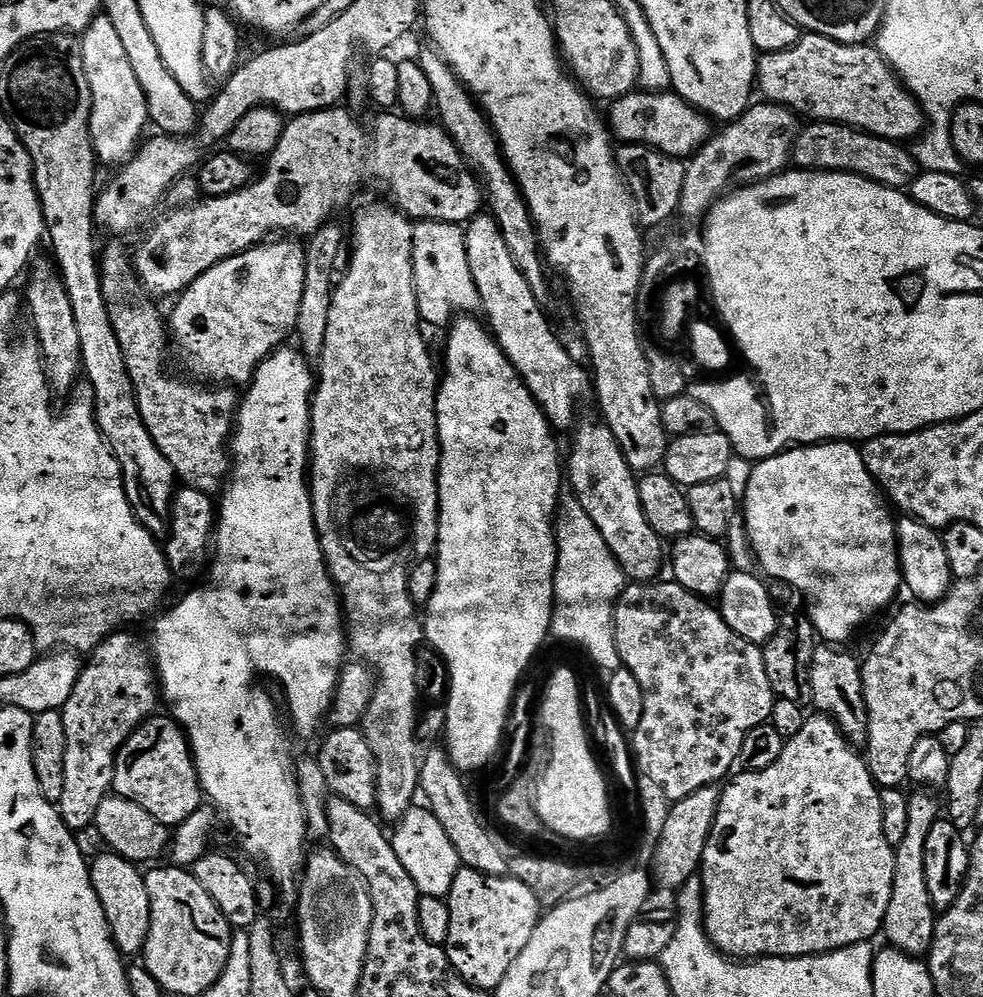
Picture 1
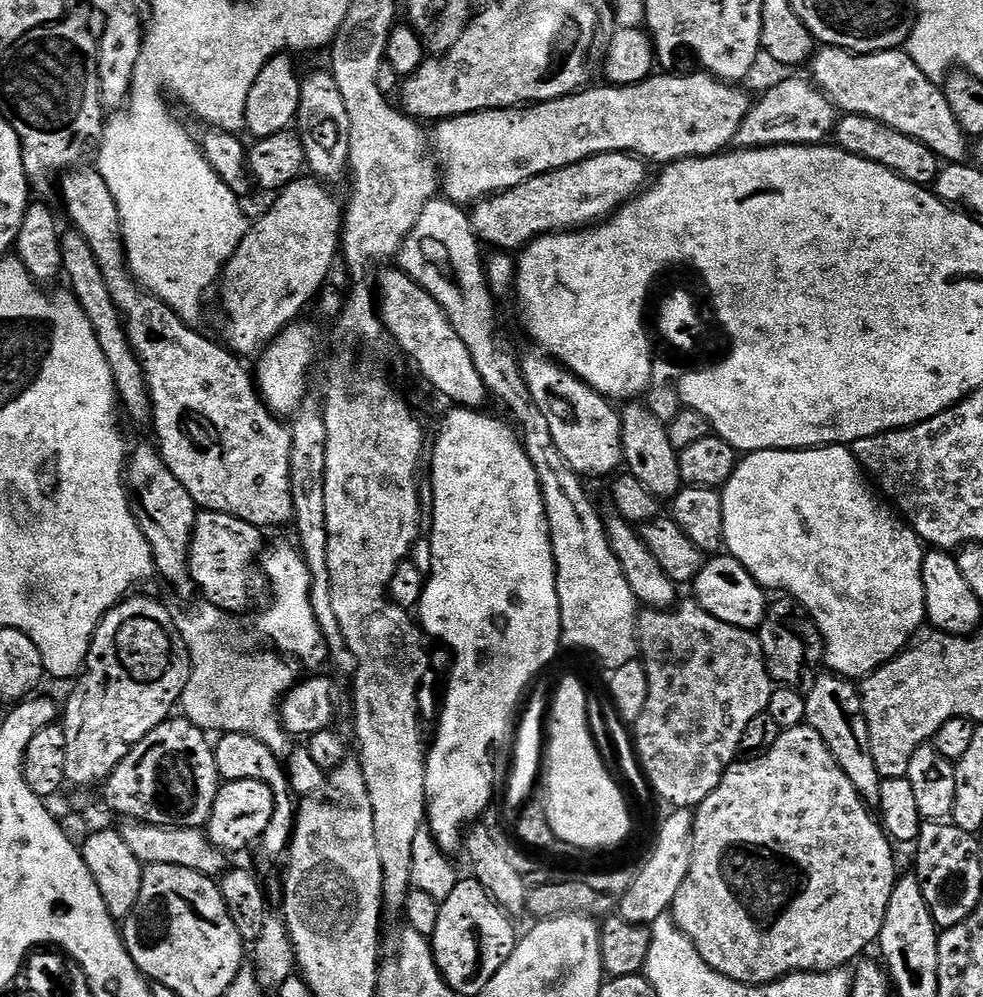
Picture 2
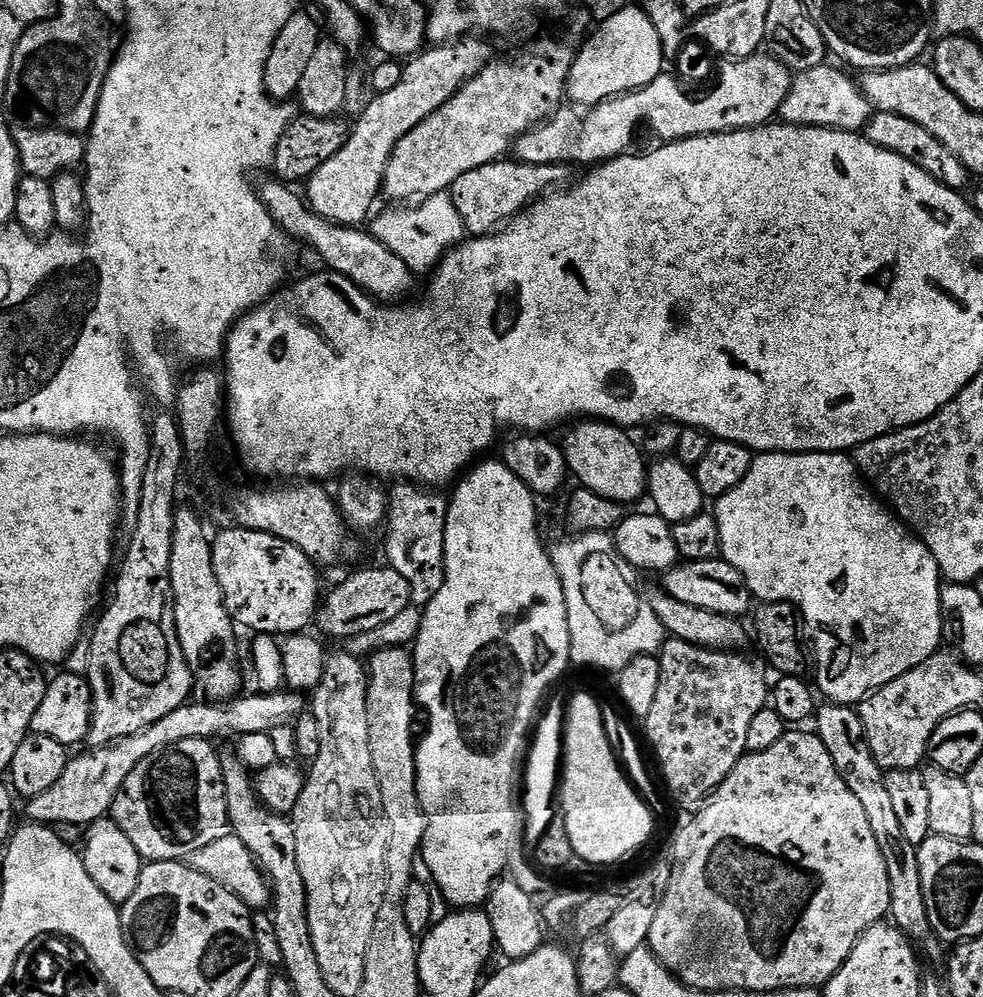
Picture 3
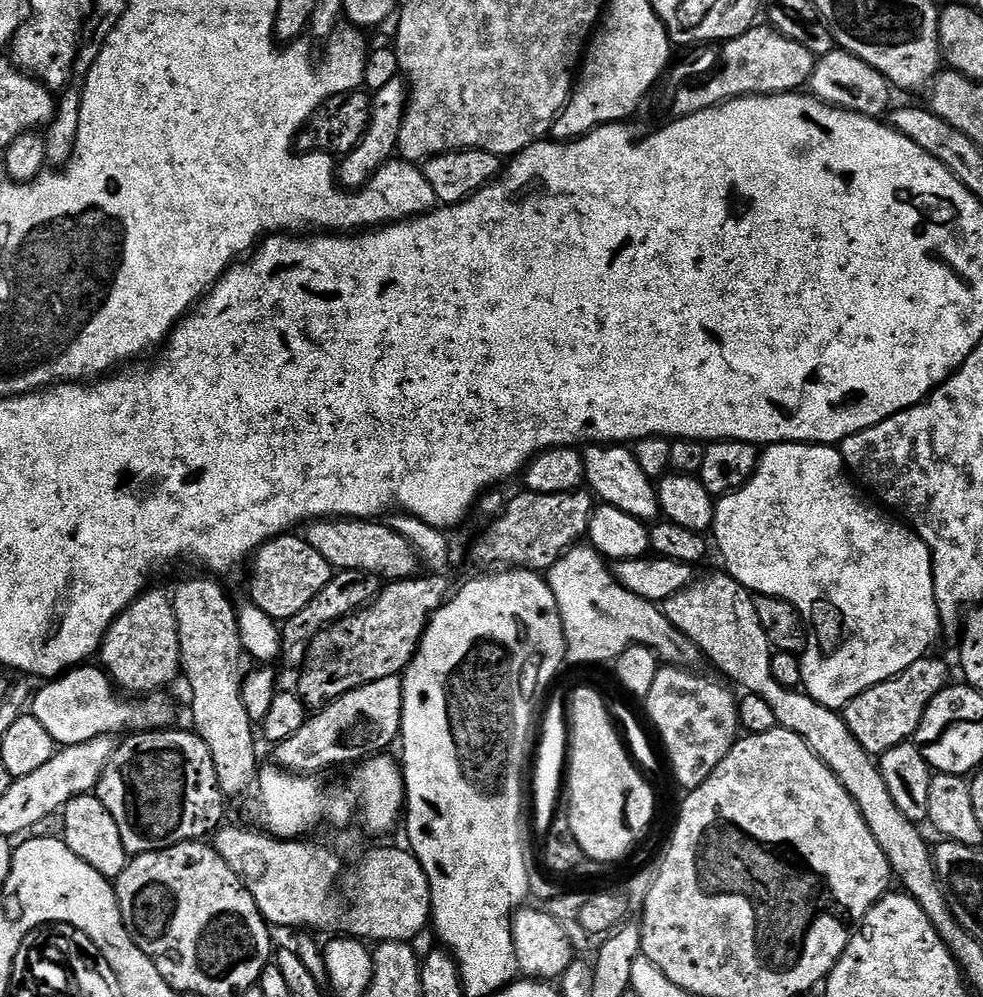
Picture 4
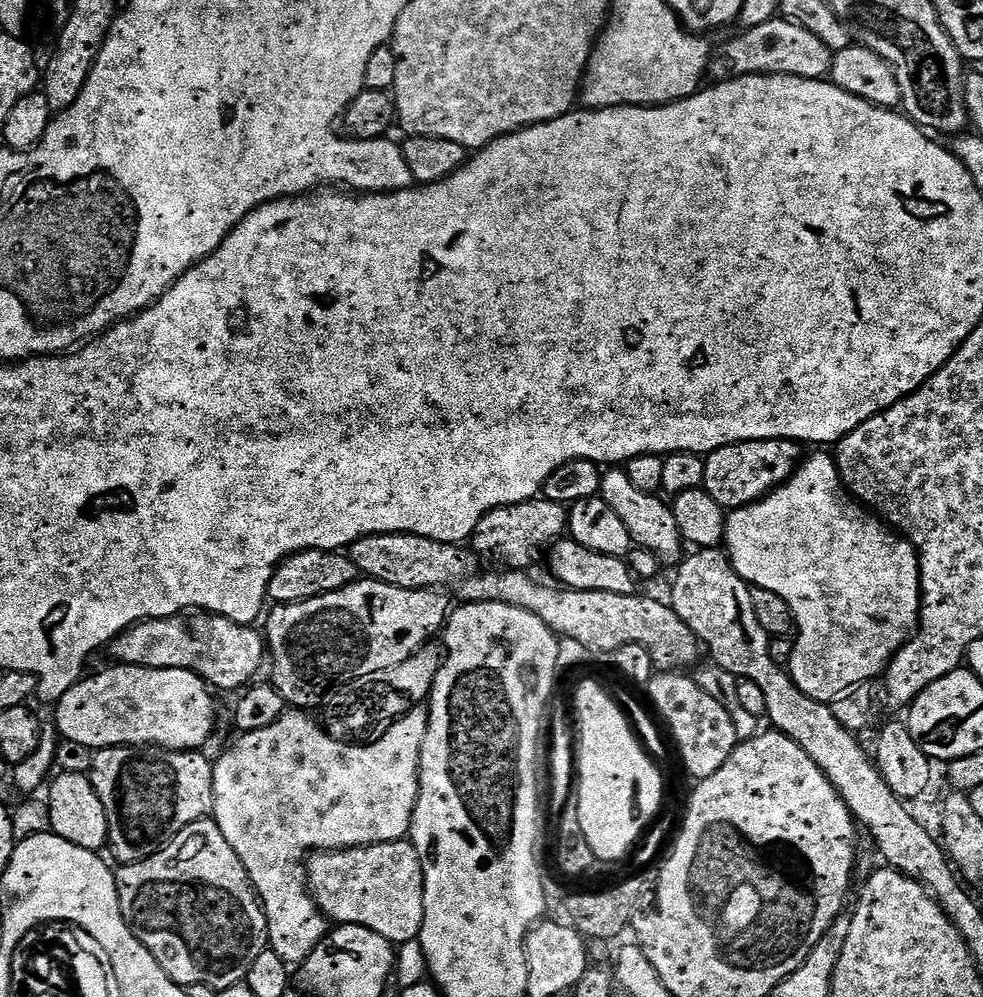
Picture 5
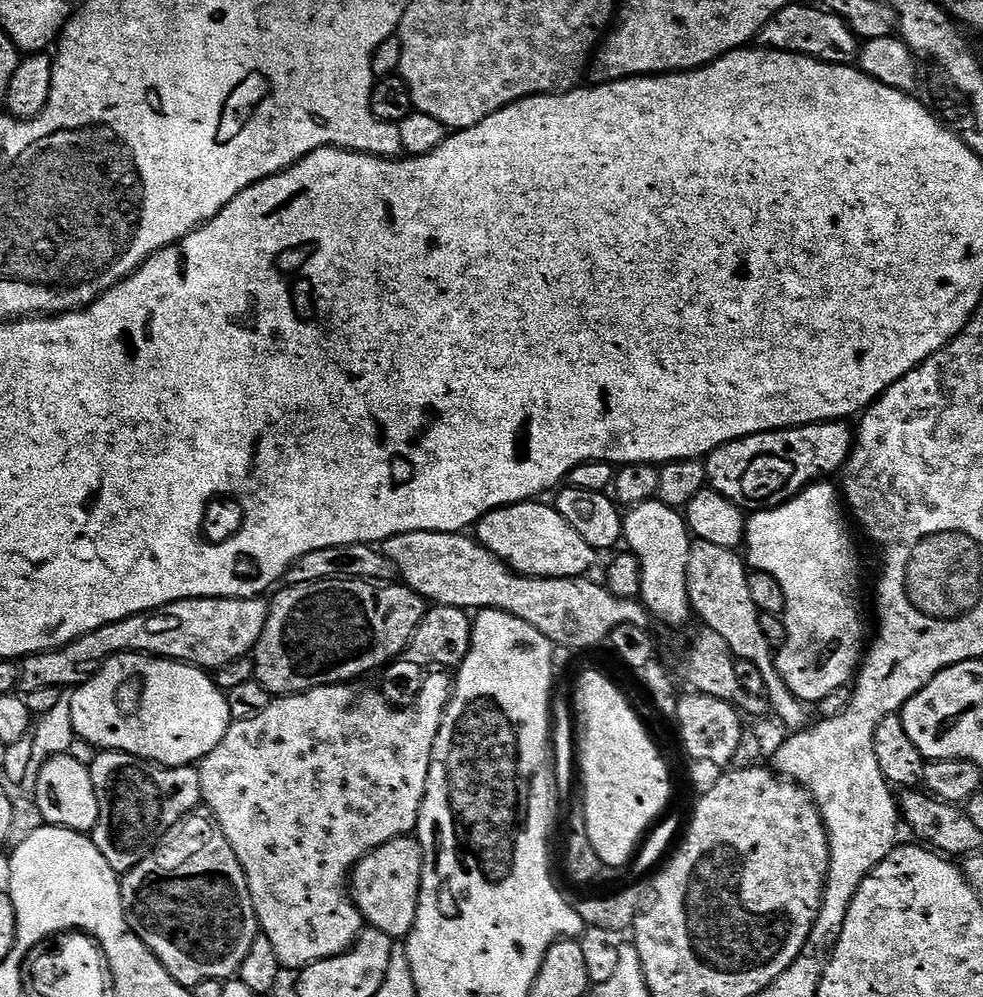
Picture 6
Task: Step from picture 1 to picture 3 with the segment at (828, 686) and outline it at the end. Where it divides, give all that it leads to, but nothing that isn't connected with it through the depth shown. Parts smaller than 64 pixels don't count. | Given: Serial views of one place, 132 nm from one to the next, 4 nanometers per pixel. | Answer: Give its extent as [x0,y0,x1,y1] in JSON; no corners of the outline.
[814,702,946,965]

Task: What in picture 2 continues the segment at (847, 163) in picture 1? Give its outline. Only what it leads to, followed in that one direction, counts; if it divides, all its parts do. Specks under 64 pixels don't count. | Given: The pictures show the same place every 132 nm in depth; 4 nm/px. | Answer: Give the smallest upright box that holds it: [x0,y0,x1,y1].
[834,114,942,185]

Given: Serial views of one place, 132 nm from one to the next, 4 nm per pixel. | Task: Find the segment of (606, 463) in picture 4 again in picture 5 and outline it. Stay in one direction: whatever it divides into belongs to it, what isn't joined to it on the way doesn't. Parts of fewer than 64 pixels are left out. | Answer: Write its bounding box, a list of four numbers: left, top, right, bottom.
[600,470,682,566]

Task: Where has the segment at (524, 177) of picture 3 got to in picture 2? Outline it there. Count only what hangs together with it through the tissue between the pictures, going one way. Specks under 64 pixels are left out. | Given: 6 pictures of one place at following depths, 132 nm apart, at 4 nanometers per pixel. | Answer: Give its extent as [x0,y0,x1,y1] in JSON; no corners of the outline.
[470,152,650,254]

